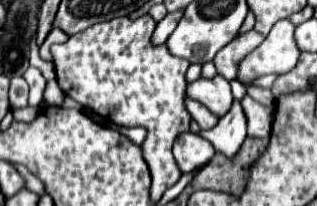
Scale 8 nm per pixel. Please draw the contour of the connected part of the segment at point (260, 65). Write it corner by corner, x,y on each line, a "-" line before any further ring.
279,20
267,38
239,62
237,80
249,88
249,84
265,74
285,74
299,60
299,48
293,40
295,26
289,20

